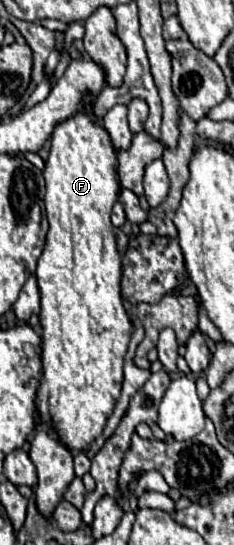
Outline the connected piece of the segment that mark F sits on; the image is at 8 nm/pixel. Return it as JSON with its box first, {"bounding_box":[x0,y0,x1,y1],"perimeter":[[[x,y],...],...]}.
{"bounding_box":[35,94,131,450],"perimeter":[[[83,94],[77,114],[63,120],[51,134],[51,150],[43,168],[49,232],[35,272],[41,292],[39,320],[43,340],[43,380],[37,392],[39,408],[51,416],[55,432],[71,450],[83,450],[103,432],[121,392],[123,356],[131,338],[131,320],[121,298],[121,256],[115,244],[115,228],[109,220],[121,188],[117,178],[117,152],[107,130],[97,122],[93,104],[95,96]]]}

